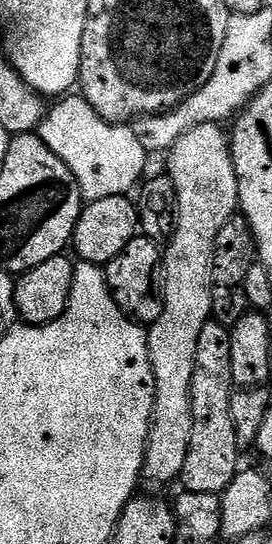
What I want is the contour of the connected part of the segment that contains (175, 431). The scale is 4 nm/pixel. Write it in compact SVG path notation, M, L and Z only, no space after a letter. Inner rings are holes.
M201 124L189 130L175 143L169 150L166 157L166 175L170 176L173 186L177 186L177 206L175 207L175 233L171 235L169 243L166 245L163 254L163 309L161 318L157 318L154 324L150 325L147 333L147 345L149 346L149 358L153 366L153 378L155 379L155 409L151 415L151 429L147 439L147 449L143 459L142 479L151 484L171 484L179 480L181 470L185 466L185 458L189 454L189 434L193 434L193 414L191 413L191 383L193 382L193 370L195 369L195 359L197 358L197 341L201 338L201 330L206 326L211 315L211 263L213 262L213 250L217 242L217 234L225 222L229 222L240 211L239 206L239 187L237 186L237 174L233 166L231 157L231 141L228 133L218 124Z

